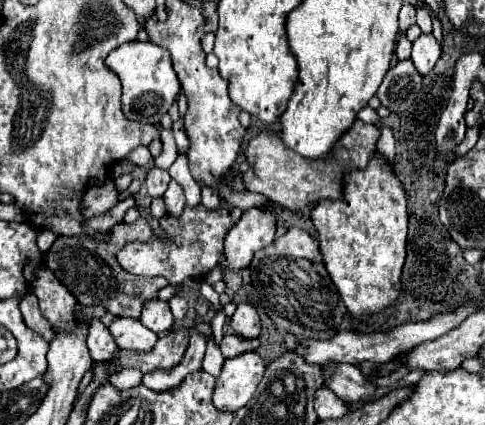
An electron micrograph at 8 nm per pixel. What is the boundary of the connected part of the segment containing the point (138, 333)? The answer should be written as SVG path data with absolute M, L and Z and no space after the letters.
M116 318L110 326L118 348L136 350L136 352L150 352L158 342L158 334L150 328L142 326L140 320L134 318Z

